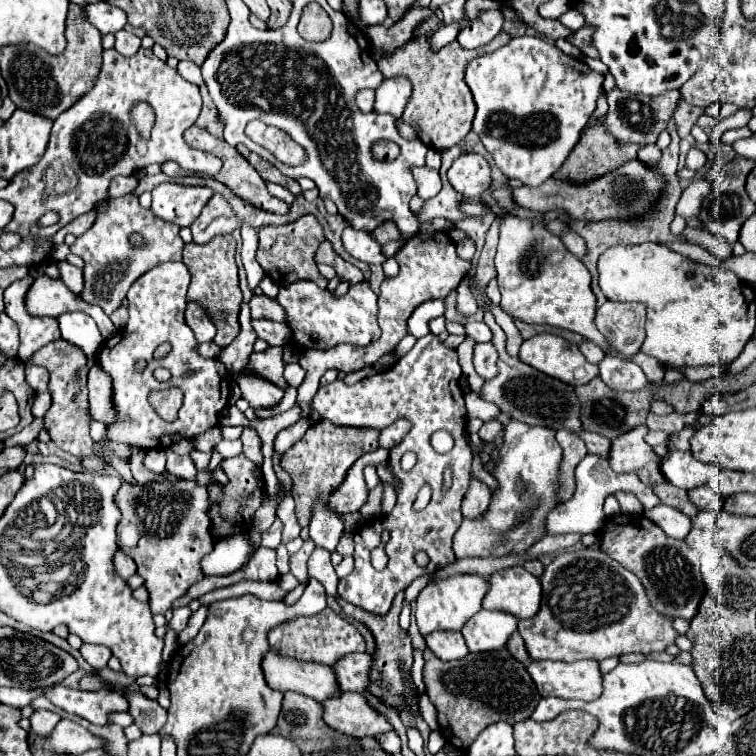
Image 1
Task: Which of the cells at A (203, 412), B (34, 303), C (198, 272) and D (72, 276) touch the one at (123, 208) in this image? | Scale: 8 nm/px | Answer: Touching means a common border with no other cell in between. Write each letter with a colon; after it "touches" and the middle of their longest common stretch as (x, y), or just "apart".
A: touches (149, 270)
B: touches (94, 304)
C: touches (182, 252)
D: touches (83, 282)

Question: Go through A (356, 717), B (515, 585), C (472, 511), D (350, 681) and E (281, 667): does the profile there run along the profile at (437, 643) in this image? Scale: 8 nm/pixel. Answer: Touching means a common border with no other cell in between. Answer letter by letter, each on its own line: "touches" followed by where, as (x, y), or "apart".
A: apart
B: apart
C: apart
D: apart
E: apart

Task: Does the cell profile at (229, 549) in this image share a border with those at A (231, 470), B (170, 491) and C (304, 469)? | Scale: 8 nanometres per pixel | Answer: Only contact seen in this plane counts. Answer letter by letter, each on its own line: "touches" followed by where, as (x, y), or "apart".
A: touches (231, 536)
B: touches (204, 556)
C: apart

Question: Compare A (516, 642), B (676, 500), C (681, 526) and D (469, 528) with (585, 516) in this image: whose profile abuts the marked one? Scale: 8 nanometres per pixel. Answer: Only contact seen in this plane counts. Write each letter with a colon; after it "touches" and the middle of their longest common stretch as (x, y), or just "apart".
A: apart
B: touches (656, 495)
C: touches (651, 508)
D: touches (545, 517)

